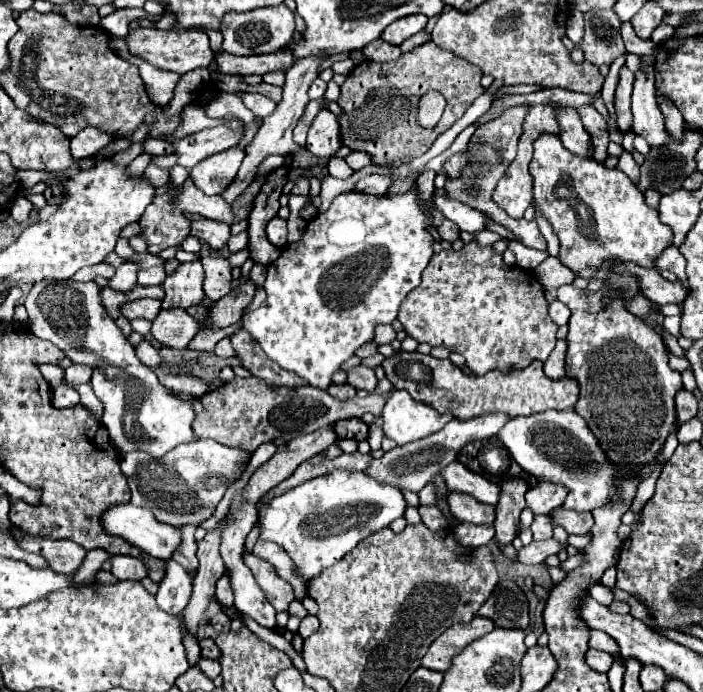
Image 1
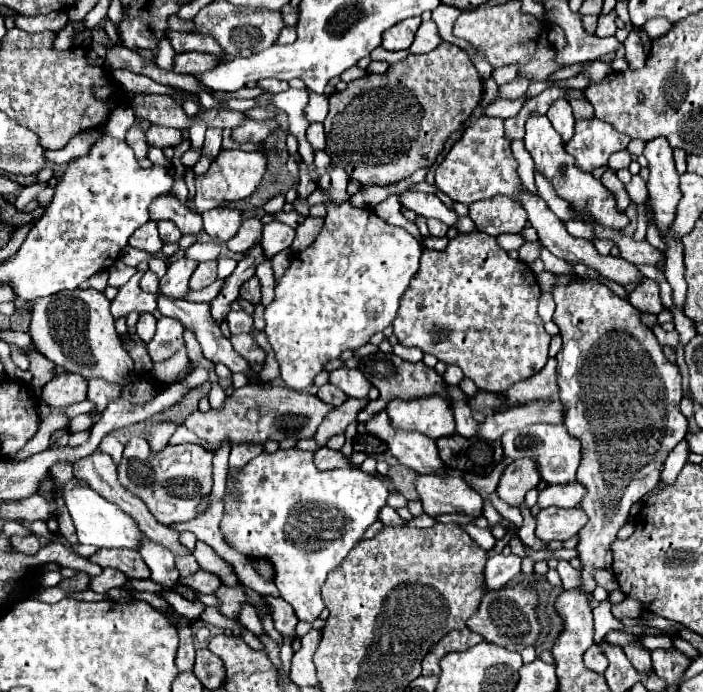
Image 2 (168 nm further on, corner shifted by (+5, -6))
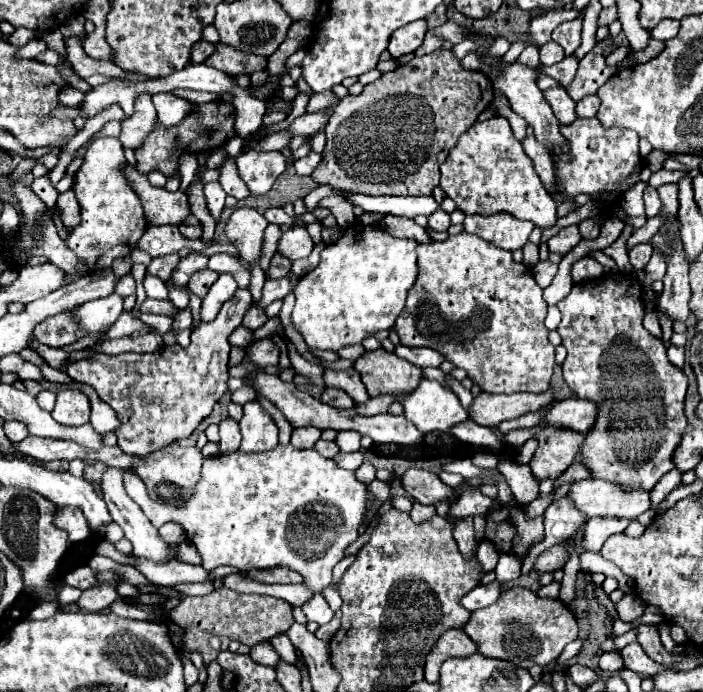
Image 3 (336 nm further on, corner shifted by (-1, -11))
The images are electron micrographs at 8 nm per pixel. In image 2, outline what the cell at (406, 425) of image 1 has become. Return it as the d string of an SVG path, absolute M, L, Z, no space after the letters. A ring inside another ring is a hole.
M428 395L410 401L394 399L386 407L386 413L398 429L418 431L430 439L454 435L452 407L440 395Z

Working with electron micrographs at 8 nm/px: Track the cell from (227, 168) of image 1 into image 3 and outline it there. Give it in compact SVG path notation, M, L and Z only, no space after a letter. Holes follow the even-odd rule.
M233 137L224 144L228 154L236 158L240 178L244 178L252 196L270 192L274 180L284 172L286 158L280 152L246 152L241 154L244 140Z

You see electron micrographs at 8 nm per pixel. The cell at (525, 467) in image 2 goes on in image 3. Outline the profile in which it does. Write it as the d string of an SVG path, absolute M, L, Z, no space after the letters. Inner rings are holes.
M552 426L514 429L504 434L503 442L519 446L533 437L540 442L530 460L532 476L538 482L546 478L558 478L574 462L582 444L580 432Z

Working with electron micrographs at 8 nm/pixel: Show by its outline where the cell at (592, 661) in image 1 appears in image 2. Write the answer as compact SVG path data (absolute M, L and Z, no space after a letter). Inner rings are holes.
M592 645L592 647L586 651L584 663L586 663L586 667L590 667L592 671L598 671L598 673L604 673L606 667L608 667L608 659L606 659L604 651L602 651L598 645Z

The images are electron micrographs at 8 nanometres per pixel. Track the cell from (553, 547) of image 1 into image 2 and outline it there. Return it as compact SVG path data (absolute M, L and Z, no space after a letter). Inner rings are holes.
M494 555L488 559L486 569L484 569L484 591L494 591L494 589L502 589L508 581L512 581L514 577L518 577L520 573L520 563L522 559L516 555Z

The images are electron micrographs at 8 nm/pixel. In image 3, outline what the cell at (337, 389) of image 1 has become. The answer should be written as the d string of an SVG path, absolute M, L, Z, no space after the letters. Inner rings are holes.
M324 388L322 392L322 398L320 398L324 404L328 406L334 406L334 408L354 408L354 400L340 388Z

